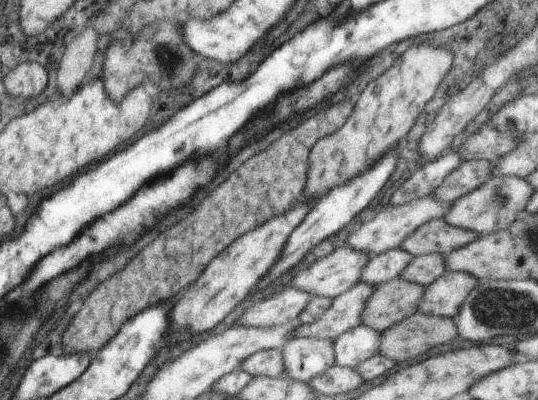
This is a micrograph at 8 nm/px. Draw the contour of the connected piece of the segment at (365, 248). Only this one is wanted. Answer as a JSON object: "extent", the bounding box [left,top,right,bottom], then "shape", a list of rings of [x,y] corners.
{"extent":[345,195,450,256],"shape":[[[433,195],[414,199],[404,205],[388,206],[382,214],[366,218],[360,229],[350,233],[345,246],[371,256],[380,255],[402,245],[404,239],[410,233],[414,233],[420,225],[424,225],[432,219],[443,219],[444,213],[448,213],[448,211],[450,211],[450,204],[440,203]]]}

